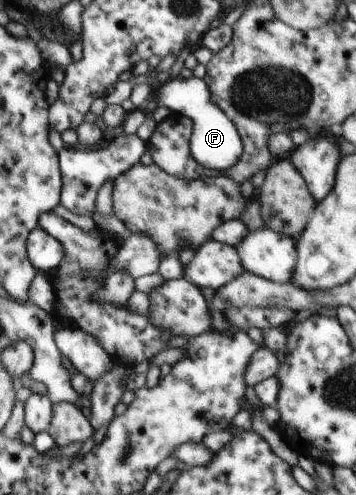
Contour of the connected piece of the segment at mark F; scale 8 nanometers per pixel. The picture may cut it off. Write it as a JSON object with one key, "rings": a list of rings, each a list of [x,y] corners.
{"rings":[[[178,77],[162,84],[158,93],[152,92],[156,106],[167,107],[180,116],[189,117],[193,125],[193,139],[190,155],[202,167],[214,173],[224,174],[241,156],[243,147],[235,125],[226,117],[226,114],[211,100],[211,93],[203,79],[184,79]]]}

